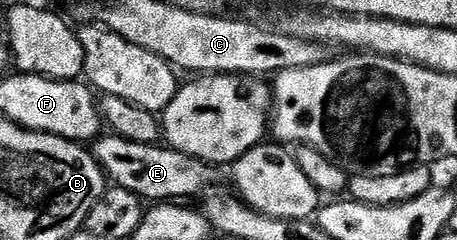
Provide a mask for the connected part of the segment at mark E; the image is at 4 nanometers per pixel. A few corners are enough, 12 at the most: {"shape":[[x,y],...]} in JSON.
{"shape":[[104,134],[91,145],[115,187],[184,202],[219,167],[160,144]]}

